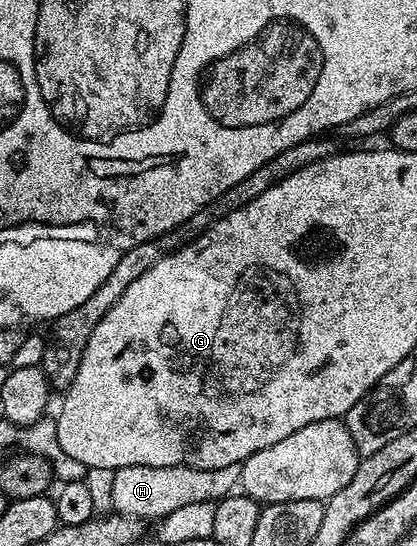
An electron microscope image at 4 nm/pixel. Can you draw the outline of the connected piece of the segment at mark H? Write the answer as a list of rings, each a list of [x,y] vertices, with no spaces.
[[[230,463],[220,468],[176,467],[124,467],[115,470],[110,483],[110,499],[119,516],[135,517],[141,521],[164,518],[179,508],[193,503],[216,503],[232,493],[240,484],[242,463]]]

